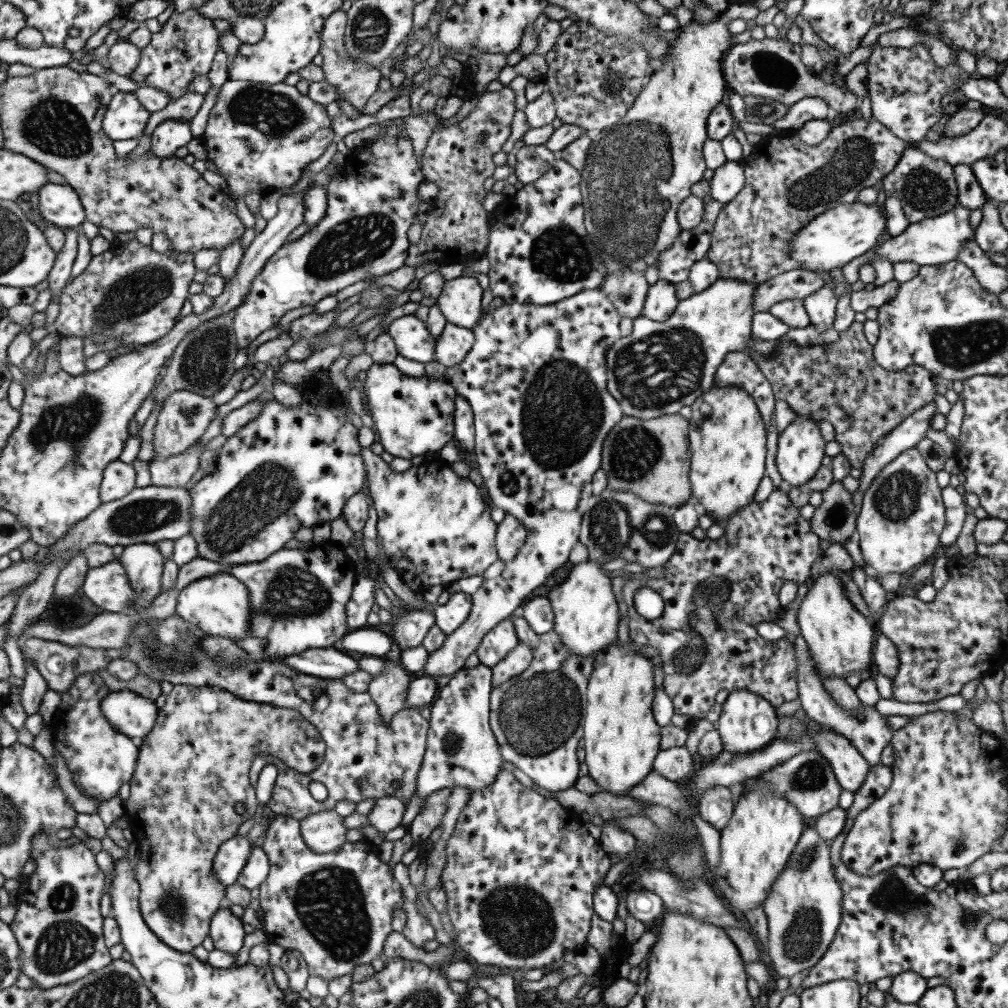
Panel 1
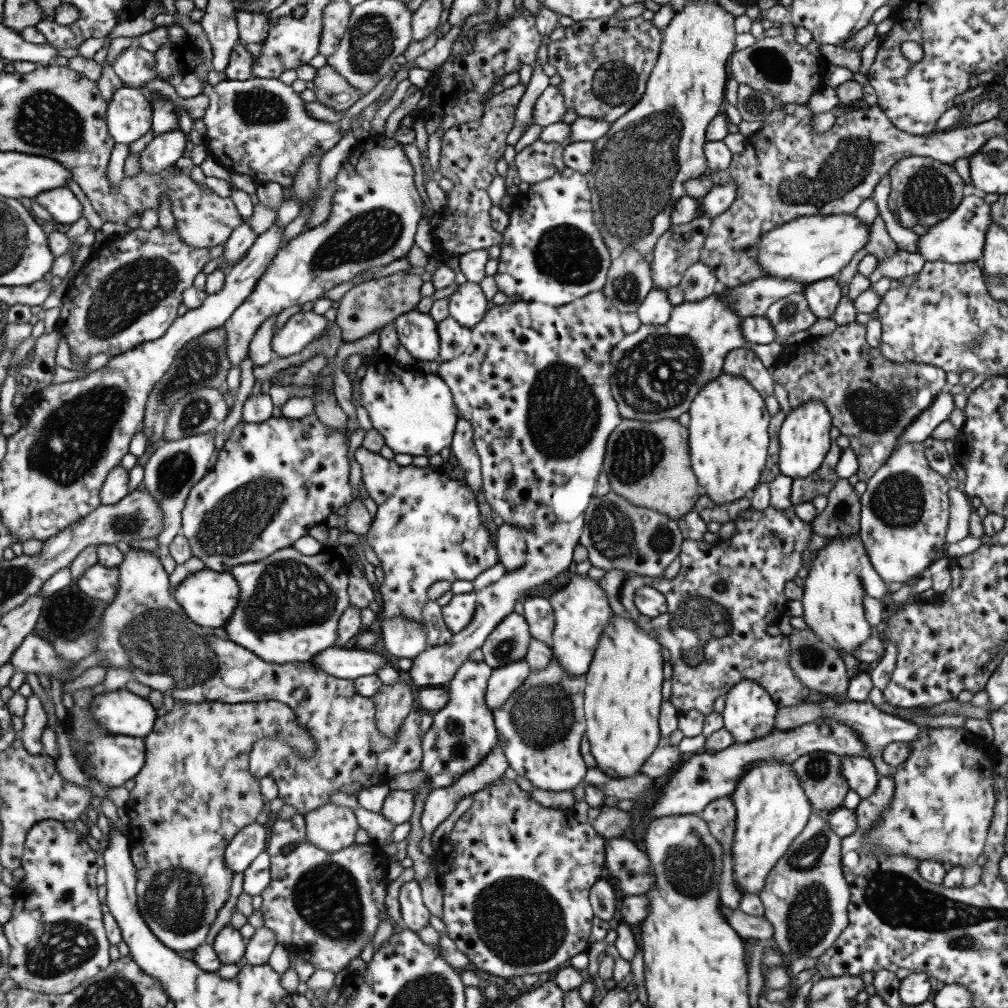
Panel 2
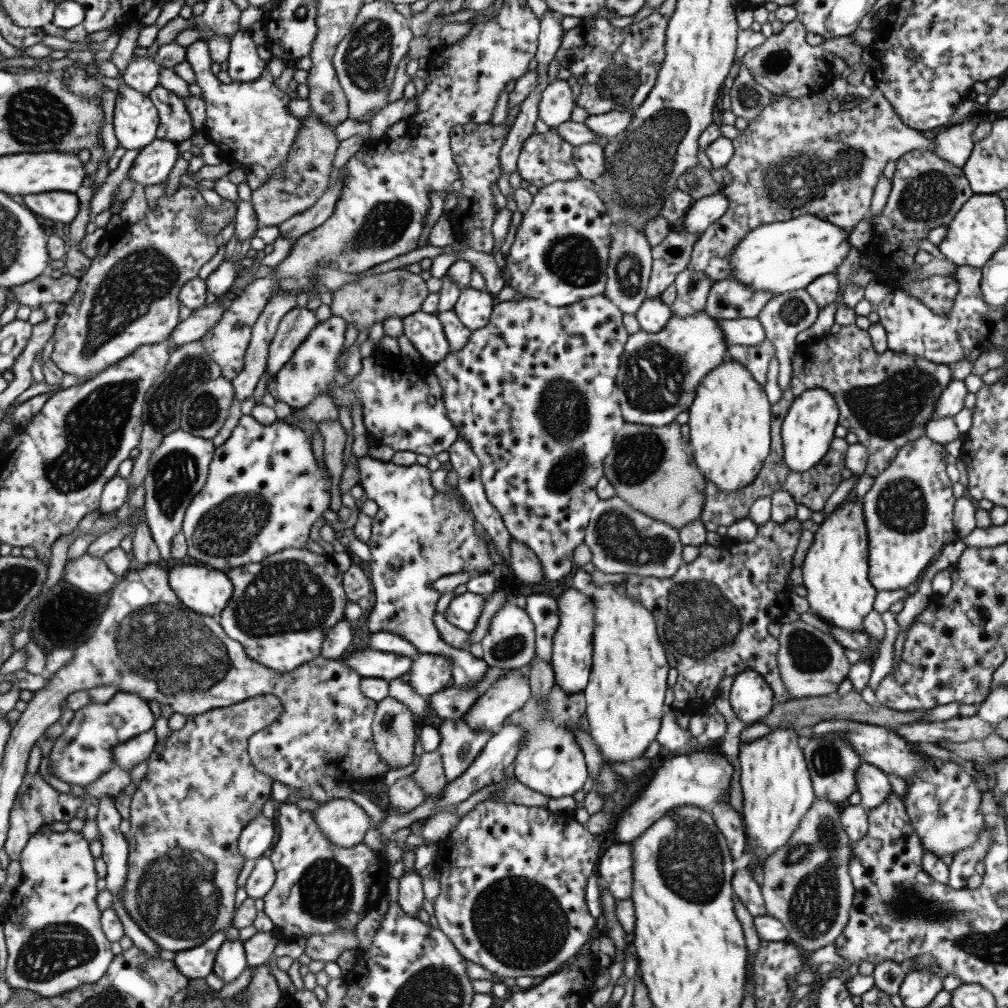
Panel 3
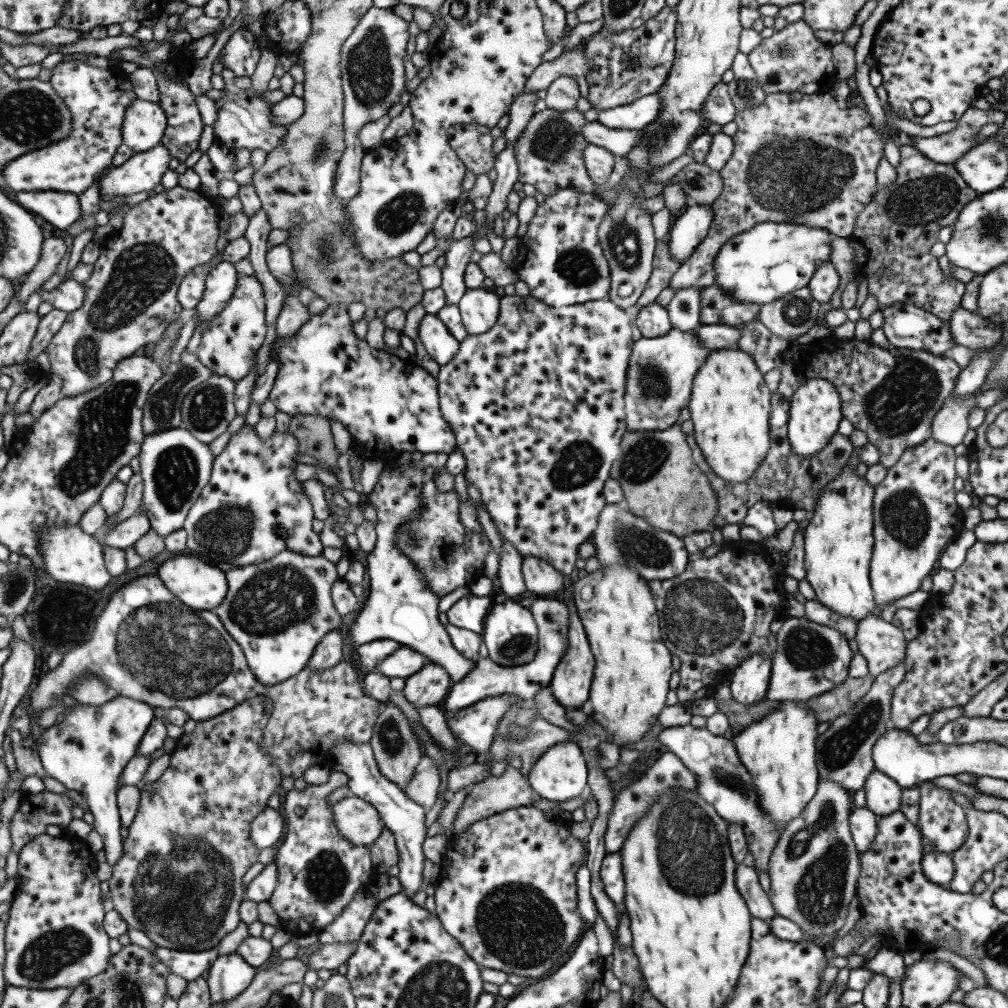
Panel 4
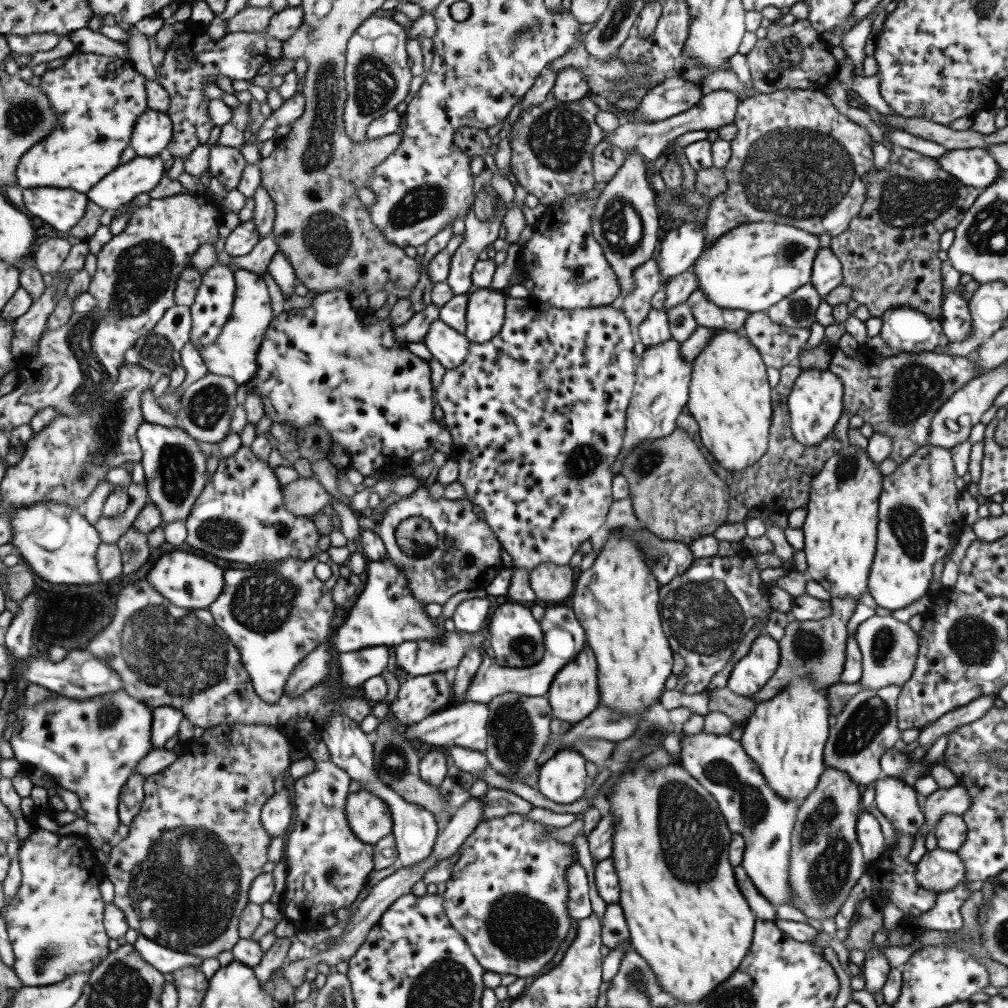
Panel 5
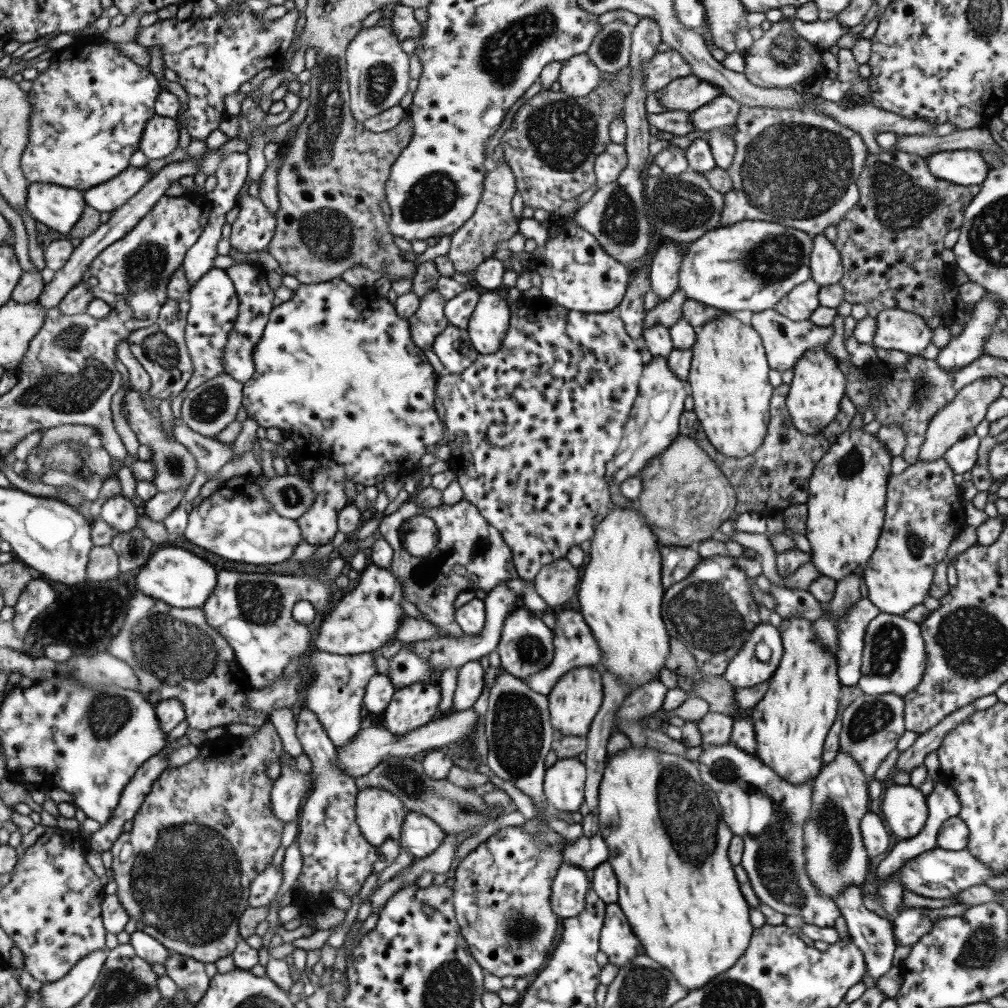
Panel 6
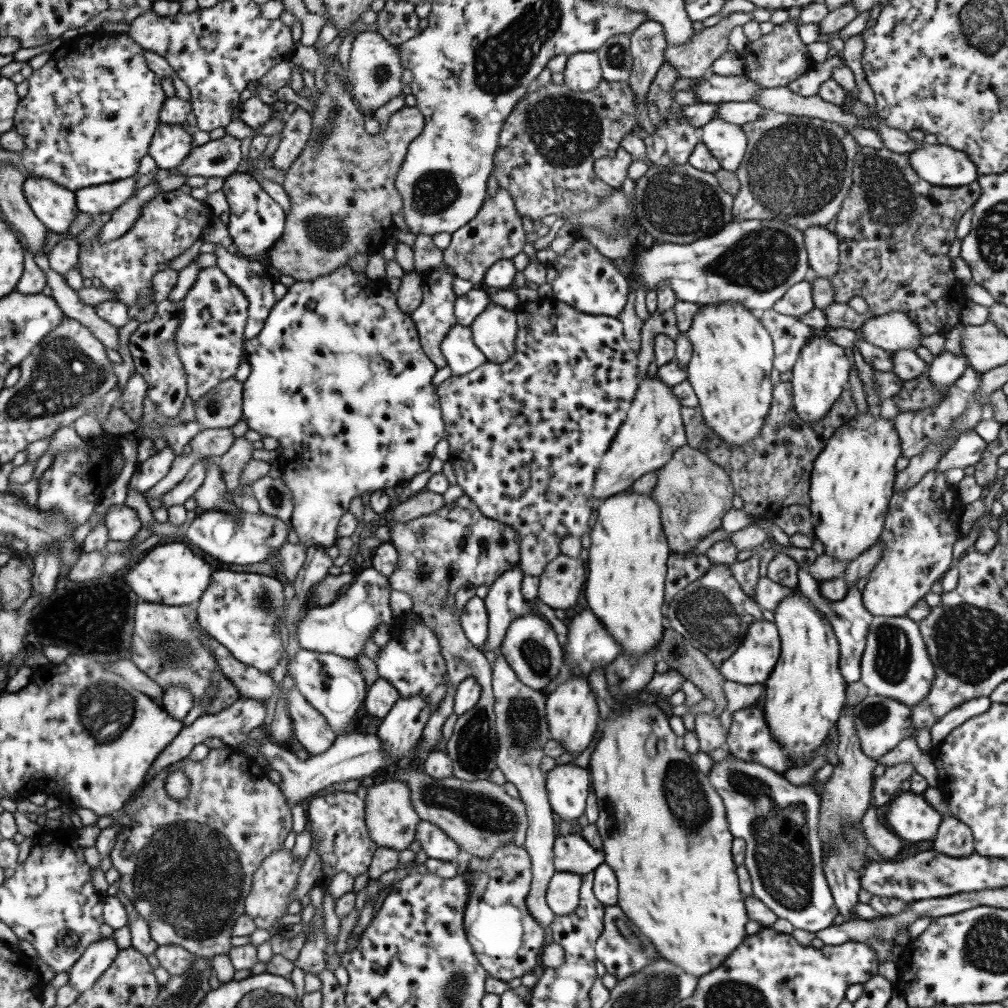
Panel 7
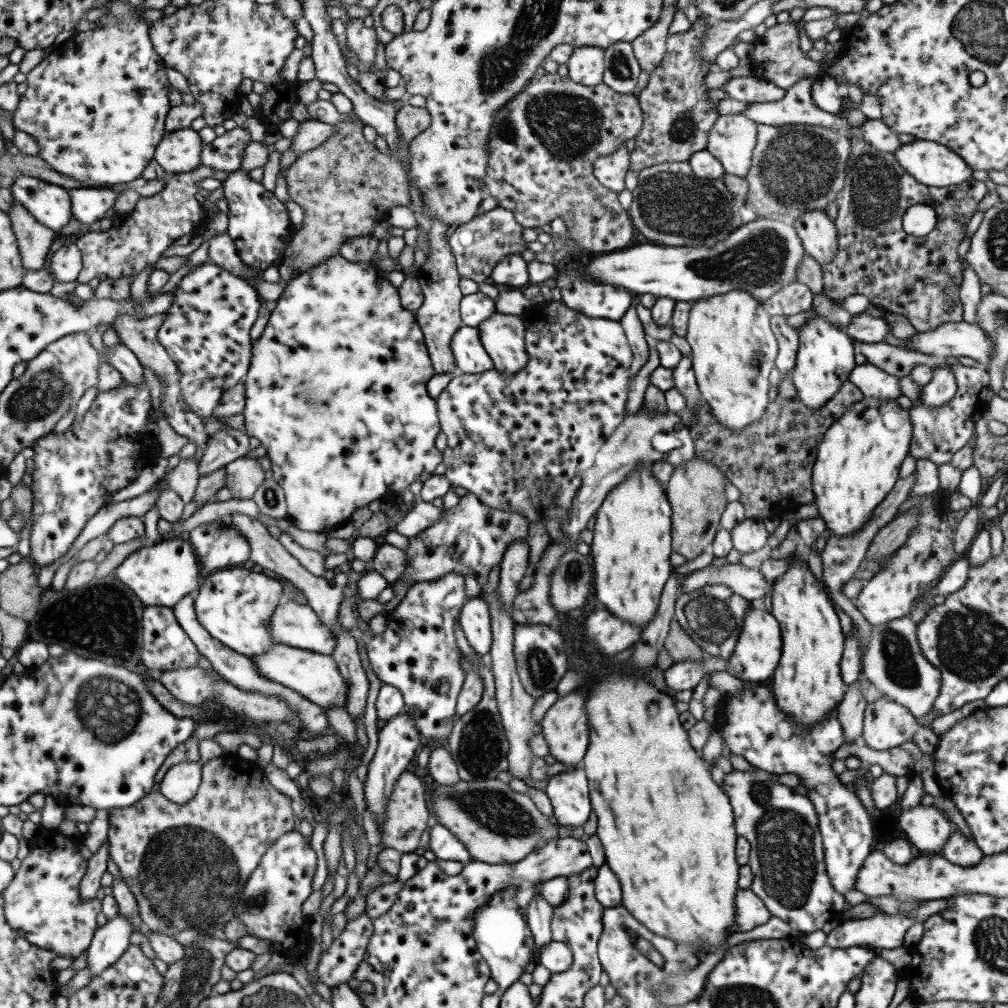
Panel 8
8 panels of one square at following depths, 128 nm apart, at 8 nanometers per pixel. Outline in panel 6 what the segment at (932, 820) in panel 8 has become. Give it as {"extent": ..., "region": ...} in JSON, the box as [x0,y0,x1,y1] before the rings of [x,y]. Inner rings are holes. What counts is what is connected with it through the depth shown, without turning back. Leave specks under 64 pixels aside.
{"extent":[881,785,927,839],"region":[[[887,785],[881,792],[881,812],[887,829],[899,839],[919,834],[927,820],[925,795],[908,785]]]}

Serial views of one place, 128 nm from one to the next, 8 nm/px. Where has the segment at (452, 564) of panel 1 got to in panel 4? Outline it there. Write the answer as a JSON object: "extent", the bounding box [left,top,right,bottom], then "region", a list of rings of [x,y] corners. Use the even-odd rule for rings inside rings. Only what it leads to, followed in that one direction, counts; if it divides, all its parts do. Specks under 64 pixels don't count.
{"extent":[347,466,475,683],"region":[[[411,466],[403,470],[384,468],[371,494],[364,498],[364,502],[377,511],[377,524],[374,526],[376,540],[373,550],[365,556],[369,594],[366,601],[360,602],[359,613],[347,630],[347,640],[355,647],[381,639],[405,645],[438,664],[454,683],[466,676],[475,667],[475,662],[463,658],[453,648],[445,627],[437,619],[439,598],[426,588],[419,568],[405,554],[401,554],[398,547],[397,531],[402,529],[403,532],[406,523],[418,514],[421,478],[422,471]]]}

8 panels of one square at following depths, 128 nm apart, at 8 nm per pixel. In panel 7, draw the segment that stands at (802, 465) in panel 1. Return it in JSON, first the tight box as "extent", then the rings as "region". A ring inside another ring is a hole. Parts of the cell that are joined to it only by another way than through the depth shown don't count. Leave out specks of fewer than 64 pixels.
{"extent":[791,333,851,422],"region":[[[813,333],[807,338],[791,368],[791,403],[797,417],[805,422],[817,422],[829,411],[833,402],[847,386],[848,368],[851,368],[843,347],[835,344],[823,333]]]}

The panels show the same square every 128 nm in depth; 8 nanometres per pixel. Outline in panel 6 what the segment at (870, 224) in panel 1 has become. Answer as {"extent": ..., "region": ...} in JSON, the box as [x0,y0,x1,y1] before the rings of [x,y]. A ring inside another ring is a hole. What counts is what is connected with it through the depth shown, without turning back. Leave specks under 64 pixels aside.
{"extent":[677,221,812,313],"region":[[[739,221],[733,224],[723,225],[719,228],[703,233],[693,242],[683,244],[677,286],[679,290],[683,290],[686,299],[695,300],[695,302],[701,302],[701,304],[704,304],[705,306],[712,306],[713,308],[721,309],[725,312],[729,310],[750,310],[752,313],[757,313],[767,309],[773,309],[774,304],[791,291],[793,287],[810,278],[809,256],[812,248],[811,241],[812,236],[807,233],[801,232],[796,228],[780,225],[779,223],[765,221]]]}

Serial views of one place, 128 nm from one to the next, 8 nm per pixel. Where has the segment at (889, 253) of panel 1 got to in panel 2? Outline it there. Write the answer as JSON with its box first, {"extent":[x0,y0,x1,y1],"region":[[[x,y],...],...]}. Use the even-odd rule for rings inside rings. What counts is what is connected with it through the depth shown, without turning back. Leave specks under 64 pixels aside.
{"extent":[917,193,991,264],"region":[[[965,193],[959,204],[947,218],[933,226],[925,227],[925,233],[917,238],[919,253],[924,261],[943,261],[951,264],[981,261],[985,242],[985,230],[991,224],[990,204],[977,195]]]}

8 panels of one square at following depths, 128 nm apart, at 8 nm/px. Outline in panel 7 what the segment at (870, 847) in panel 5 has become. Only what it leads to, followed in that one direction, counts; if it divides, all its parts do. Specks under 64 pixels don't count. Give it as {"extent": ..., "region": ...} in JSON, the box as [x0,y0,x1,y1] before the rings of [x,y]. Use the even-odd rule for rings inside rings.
{"extent":[860,807,906,860],"region":[[[867,807],[860,820],[860,825],[867,837],[867,845],[873,846],[877,854],[884,859],[894,860],[906,844],[893,831],[888,830],[877,821],[875,808]]]}

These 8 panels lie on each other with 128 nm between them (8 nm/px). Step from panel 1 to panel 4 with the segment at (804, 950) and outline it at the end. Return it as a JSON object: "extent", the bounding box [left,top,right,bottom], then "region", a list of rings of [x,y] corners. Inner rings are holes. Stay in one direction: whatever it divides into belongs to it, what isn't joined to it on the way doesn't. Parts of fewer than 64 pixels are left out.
{"extent":[767,781,860,943],"region":[[[819,781],[816,786],[815,794],[811,797],[811,800],[803,807],[803,810],[794,819],[791,819],[783,832],[779,835],[775,846],[771,854],[769,854],[769,862],[767,862],[767,874],[769,877],[769,892],[767,892],[767,897],[773,905],[773,910],[775,914],[791,920],[795,925],[804,932],[805,939],[808,935],[815,938],[815,943],[825,943],[835,934],[845,922],[845,914],[847,913],[848,904],[855,895],[855,886],[857,884],[857,878],[859,878],[859,854],[860,852],[855,848],[854,842],[851,838],[851,833],[849,832],[849,813],[853,808],[852,804],[852,792],[843,789],[839,783],[833,781]]]}

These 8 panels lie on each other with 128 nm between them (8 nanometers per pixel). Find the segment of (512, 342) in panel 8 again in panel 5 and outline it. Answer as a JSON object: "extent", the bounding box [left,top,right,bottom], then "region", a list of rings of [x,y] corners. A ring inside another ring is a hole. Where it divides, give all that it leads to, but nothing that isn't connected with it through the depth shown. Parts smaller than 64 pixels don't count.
{"extent":[464,288,505,342],"region":[[[474,288],[467,293],[464,335],[469,342],[487,342],[500,334],[505,296],[491,288]]]}

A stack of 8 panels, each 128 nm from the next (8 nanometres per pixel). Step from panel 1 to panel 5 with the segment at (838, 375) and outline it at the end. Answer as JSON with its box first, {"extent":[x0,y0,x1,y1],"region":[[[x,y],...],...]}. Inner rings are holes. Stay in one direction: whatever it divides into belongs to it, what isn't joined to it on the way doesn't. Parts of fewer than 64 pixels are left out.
{"extent":[826,343,977,465],"region":[[[864,343],[858,346],[855,357],[835,348],[826,369],[841,379],[843,409],[847,409],[851,416],[861,416],[873,433],[891,439],[889,458],[897,465],[906,462],[928,442],[929,423],[941,404],[955,390],[977,377],[975,363],[968,357],[955,358],[933,351],[897,351],[893,356],[881,356]]]}

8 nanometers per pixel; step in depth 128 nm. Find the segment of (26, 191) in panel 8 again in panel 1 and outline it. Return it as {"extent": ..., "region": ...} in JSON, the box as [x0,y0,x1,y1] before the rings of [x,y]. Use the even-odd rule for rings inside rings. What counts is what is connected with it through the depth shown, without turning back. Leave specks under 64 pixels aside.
{"extent":[37,182,85,230],"region":[[[48,182],[37,190],[37,196],[39,214],[51,226],[67,230],[85,220],[79,197],[69,185]]]}

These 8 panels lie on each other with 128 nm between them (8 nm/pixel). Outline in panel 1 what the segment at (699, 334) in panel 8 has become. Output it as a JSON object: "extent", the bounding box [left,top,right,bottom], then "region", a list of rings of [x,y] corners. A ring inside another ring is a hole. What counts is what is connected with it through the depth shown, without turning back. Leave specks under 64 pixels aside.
{"extent":[688,386,766,526],"region":[[[713,386],[707,392],[701,394],[695,398],[695,400],[690,404],[691,416],[688,418],[688,448],[689,448],[689,455],[690,455],[690,470],[688,473],[688,480],[690,483],[690,490],[692,496],[697,499],[697,502],[701,504],[701,506],[705,509],[705,516],[709,517],[711,521],[719,526],[726,526],[726,522],[730,516],[736,513],[737,510],[742,510],[745,505],[751,503],[752,498],[754,497],[755,490],[761,481],[761,478],[765,476],[765,456],[766,456],[766,432],[765,432],[765,425],[763,425],[763,419],[761,419],[761,415],[755,406],[755,401],[753,397],[743,391],[743,389],[736,387],[736,386],[727,386],[727,387],[717,387]],[[701,404],[707,404],[711,411],[709,415],[702,414],[699,411],[699,406]]]}

